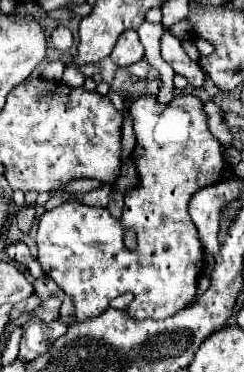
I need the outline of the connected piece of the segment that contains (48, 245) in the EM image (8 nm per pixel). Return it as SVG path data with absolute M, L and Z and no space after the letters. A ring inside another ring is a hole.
M177 94L167 106L159 106L155 96L141 96L131 104L129 112L137 136L133 160L141 180L129 194L125 194L121 220L115 220L107 208L91 208L81 202L65 202L53 210L45 210L37 222L37 258L43 264L45 274L49 274L61 286L61 290L73 298L77 320L99 316L115 296L123 294L123 290L133 294L133 302L129 304L127 314L135 322L147 318L169 318L171 308L189 306L197 294L197 278L203 270L203 246L197 238L197 228L191 224L187 214L187 204L193 192L217 182L219 174L227 166L225 158L221 156L221 144L207 128L207 116L197 96ZM125 228L131 228L137 234L137 248L133 252L123 246Z

